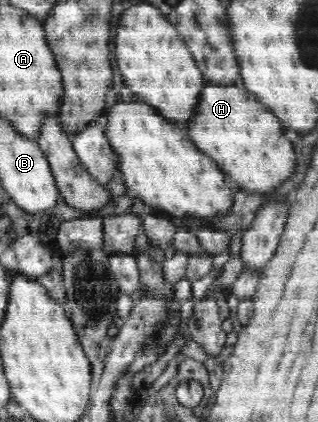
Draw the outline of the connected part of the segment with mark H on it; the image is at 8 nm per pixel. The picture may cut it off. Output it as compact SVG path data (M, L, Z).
M207 82L201 95L197 116L194 116L187 124L189 139L195 143L197 149L201 149L211 157L219 168L230 176L231 180L235 180L242 190L251 195L260 196L265 192L274 192L280 188L280 185L293 175L293 170L297 167L293 144L289 140L285 142L285 127L282 125L282 120L273 112L267 112L265 106L253 98L253 93L241 88L240 84L222 86Z

